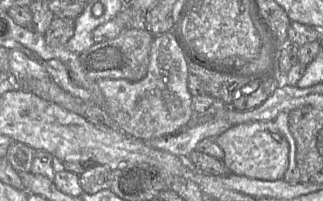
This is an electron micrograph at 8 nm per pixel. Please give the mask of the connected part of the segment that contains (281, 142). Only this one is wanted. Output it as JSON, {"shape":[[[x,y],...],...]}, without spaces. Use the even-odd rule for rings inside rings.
{"shape":[[[273,121],[234,125],[215,140],[224,152],[222,162],[230,173],[267,181],[284,178],[289,164],[289,143]]]}

